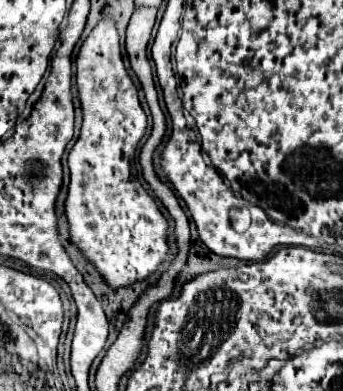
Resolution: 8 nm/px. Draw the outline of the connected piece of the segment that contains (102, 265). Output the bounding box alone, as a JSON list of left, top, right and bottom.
[65,18,169,288]

